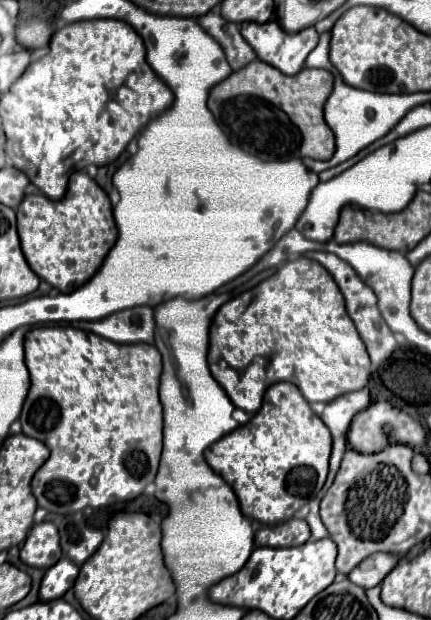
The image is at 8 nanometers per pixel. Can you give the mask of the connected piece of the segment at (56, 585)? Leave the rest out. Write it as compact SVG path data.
M68 558L58 560L52 568L46 570L46 574L42 578L40 600L50 602L56 598L62 598L64 592L74 586L76 576L78 576L78 566L72 560L68 560Z

